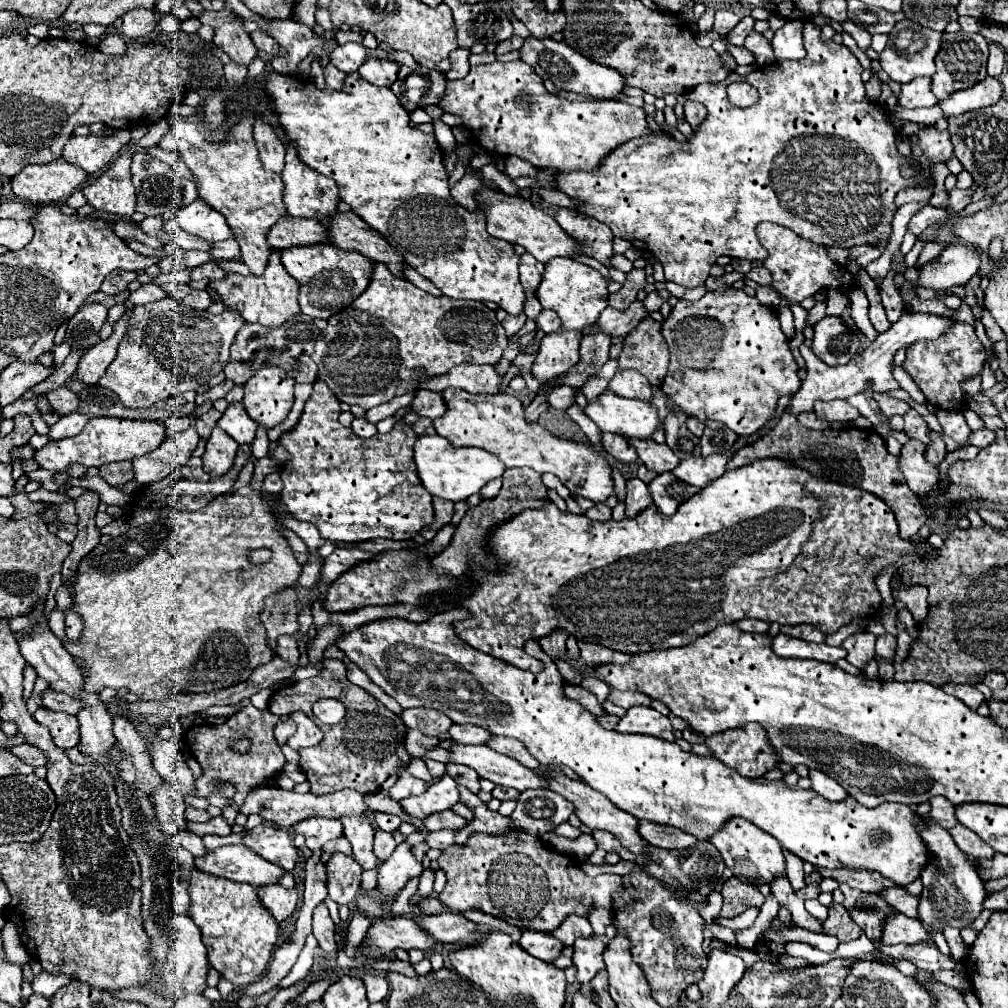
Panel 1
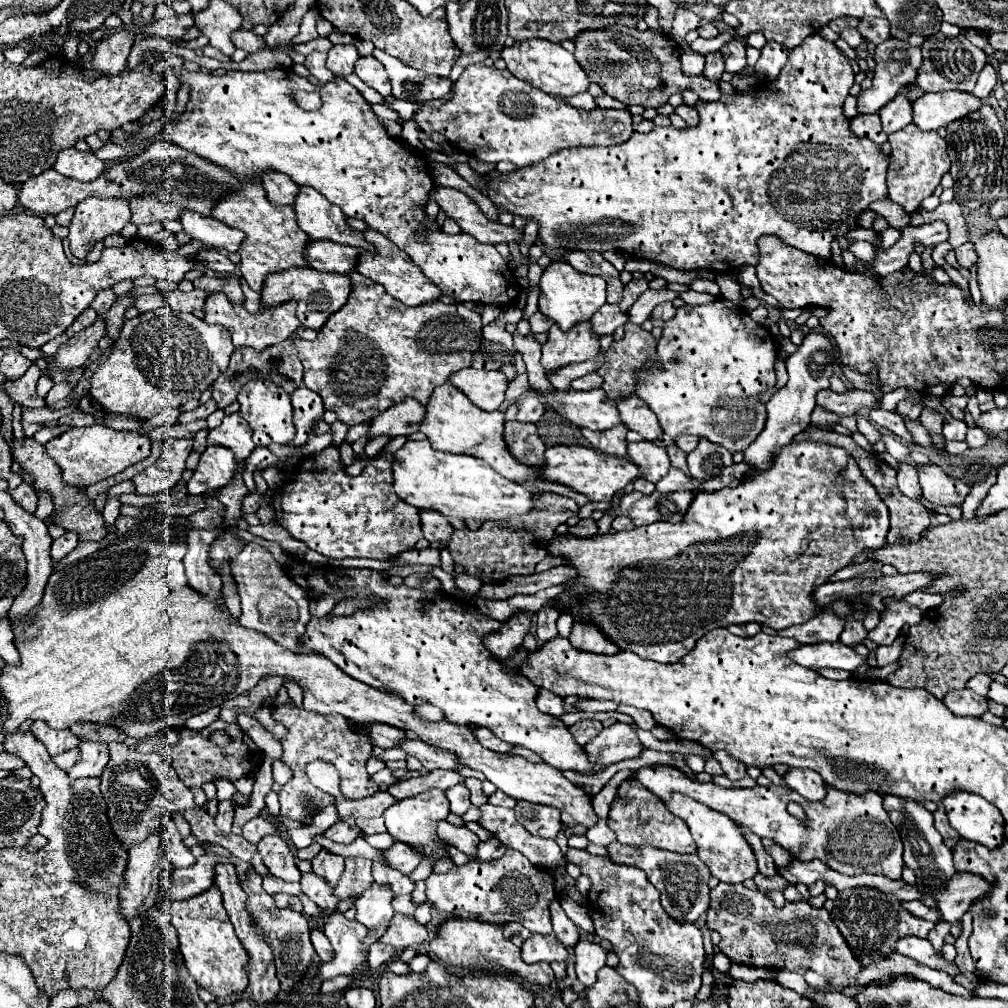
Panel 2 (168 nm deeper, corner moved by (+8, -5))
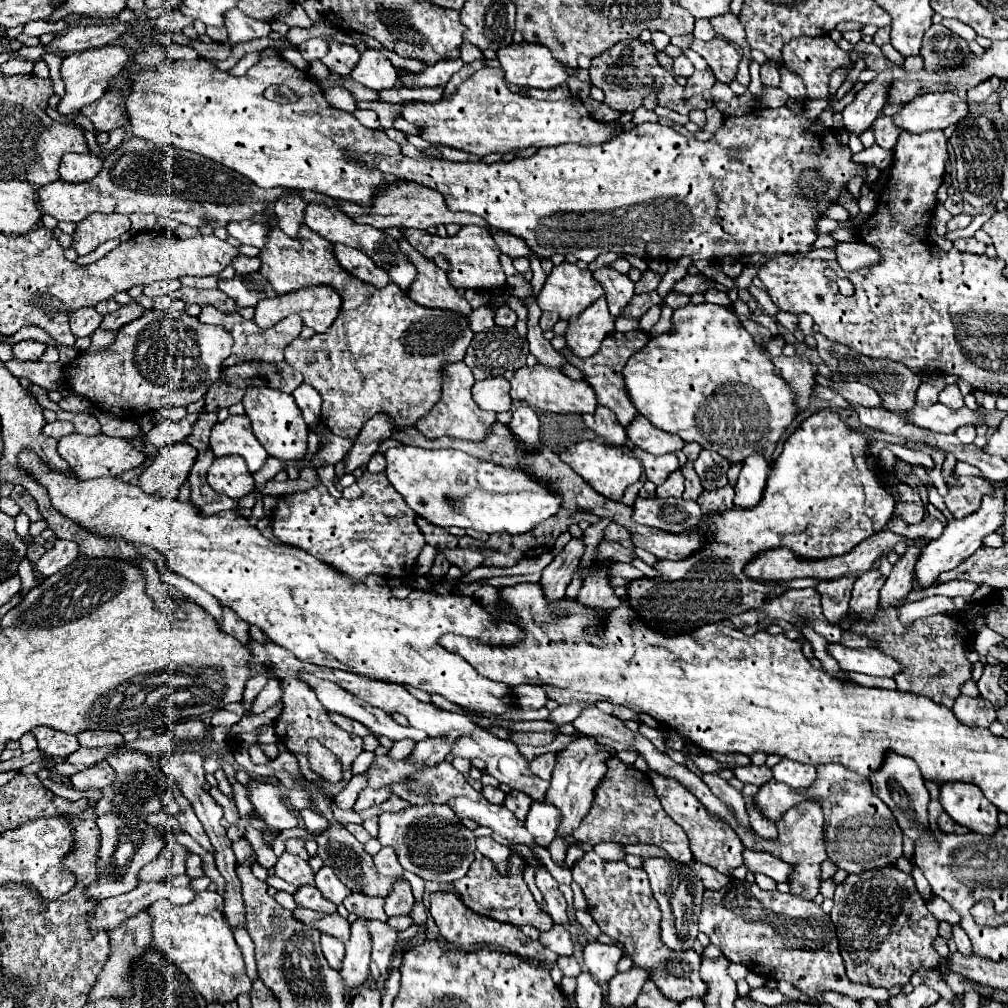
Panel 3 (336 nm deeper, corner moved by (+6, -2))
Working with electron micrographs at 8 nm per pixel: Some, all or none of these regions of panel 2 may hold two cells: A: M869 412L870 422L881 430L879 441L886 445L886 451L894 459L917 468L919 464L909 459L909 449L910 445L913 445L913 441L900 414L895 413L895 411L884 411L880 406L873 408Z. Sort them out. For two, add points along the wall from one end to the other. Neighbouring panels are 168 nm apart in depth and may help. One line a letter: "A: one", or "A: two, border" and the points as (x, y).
A: two, border (881, 431), (890, 431), (909, 445)

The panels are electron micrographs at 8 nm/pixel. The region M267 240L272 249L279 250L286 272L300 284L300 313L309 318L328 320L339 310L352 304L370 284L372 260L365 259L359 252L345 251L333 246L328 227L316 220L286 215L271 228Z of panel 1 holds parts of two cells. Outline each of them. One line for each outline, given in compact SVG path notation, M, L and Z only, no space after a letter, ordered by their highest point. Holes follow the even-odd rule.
M286 215L280 219L267 236L272 249L285 250L291 247L312 247L313 244L330 244L328 227L313 219L297 219Z
M330 244L312 247L291 247L280 250L286 272L300 284L298 304L300 313L309 318L328 320L339 310L348 307L365 292L370 284L373 262L359 252L345 251Z

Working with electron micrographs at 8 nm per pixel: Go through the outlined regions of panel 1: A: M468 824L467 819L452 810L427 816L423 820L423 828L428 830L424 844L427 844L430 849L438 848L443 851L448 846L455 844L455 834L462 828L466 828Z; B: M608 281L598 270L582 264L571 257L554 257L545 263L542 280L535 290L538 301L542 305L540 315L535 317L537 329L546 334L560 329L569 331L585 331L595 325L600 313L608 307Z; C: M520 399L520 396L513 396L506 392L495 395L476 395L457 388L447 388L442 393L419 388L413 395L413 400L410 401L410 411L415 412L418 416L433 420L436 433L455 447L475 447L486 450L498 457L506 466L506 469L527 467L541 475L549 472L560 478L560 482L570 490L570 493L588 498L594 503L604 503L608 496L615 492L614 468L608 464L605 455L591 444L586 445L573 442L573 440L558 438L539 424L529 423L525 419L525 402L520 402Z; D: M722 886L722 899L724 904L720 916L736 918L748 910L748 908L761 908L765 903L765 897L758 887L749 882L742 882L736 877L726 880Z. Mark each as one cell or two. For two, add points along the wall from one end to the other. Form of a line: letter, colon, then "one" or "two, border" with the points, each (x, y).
A: two, border (456, 831), (443, 828), (428, 832)
B: two, border (543, 309), (551, 309), (556, 314), (560, 320), (561, 328)
C: two, border (442, 393), (445, 411), (433, 420)
D: one

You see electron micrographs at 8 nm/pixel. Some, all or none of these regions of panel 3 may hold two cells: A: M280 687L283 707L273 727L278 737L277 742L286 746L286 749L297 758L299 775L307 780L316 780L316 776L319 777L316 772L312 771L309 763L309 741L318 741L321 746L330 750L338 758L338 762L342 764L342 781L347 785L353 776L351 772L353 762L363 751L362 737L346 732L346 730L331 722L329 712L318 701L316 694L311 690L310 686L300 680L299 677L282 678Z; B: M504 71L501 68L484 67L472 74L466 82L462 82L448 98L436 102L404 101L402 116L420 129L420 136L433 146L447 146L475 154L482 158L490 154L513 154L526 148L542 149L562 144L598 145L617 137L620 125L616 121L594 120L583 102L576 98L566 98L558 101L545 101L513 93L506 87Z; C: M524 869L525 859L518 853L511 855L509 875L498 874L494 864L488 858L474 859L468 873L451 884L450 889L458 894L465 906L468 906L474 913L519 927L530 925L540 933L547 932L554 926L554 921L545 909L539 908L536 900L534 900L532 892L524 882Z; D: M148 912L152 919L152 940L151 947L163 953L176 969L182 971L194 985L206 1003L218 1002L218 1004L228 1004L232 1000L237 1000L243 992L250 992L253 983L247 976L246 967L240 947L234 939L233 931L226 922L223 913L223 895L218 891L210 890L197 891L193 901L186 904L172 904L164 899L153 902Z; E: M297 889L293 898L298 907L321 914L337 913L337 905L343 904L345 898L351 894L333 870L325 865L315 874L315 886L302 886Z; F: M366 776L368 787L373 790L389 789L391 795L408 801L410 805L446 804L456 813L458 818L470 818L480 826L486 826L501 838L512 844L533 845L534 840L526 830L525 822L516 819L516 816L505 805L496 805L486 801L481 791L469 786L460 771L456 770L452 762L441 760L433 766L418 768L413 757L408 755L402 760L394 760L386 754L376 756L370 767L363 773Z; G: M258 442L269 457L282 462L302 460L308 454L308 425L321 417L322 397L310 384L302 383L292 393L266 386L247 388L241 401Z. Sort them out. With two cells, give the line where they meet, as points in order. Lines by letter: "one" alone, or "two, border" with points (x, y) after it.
A: one
B: one
C: one
D: one
E: two, border (315, 886), (327, 899), (336, 905)
F: one
G: two, border (292, 393), (291, 396), (300, 410), (303, 421), (307, 425)

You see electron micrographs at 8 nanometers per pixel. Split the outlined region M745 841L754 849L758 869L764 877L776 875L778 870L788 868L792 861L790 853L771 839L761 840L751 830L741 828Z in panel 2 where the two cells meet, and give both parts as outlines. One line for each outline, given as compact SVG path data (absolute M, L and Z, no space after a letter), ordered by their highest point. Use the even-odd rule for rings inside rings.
M741 828L741 830L742 834L744 834L745 841L750 844L752 849L754 849L760 873L764 877L772 877L772 875L776 875L778 872L776 864L774 864L773 858L768 855L767 850L762 844L761 838L757 837L751 830L746 828Z
M771 839L762 840L762 844L767 850L768 855L773 858L778 870L788 868L793 857L790 856L790 853L788 853L786 849L783 849L778 843L773 842Z

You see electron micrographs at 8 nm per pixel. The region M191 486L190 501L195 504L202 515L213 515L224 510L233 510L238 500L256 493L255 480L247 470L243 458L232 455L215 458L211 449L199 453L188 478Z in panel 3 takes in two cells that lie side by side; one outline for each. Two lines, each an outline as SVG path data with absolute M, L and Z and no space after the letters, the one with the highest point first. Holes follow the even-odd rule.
M211 449L199 453L188 478L191 486L190 501L196 505L202 515L213 515L224 510L233 510L238 504L238 501L227 498L224 494L218 494L209 486L207 472L214 459Z
M237 455L215 458L207 472L207 482L218 494L236 501L256 493L254 477Z

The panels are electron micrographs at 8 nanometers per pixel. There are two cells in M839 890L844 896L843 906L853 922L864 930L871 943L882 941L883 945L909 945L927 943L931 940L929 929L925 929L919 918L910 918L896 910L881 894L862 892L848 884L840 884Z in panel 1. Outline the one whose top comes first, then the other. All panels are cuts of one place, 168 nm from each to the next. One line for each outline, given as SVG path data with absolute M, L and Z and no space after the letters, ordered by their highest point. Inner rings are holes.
M840 884L839 890L844 896L843 906L853 922L864 930L871 943L880 941L884 924L895 915L896 907L883 899L881 894L862 892L848 884Z
M899 911L884 924L881 941L883 945L909 945L927 943L931 940L929 929L925 929L919 918L910 918Z

